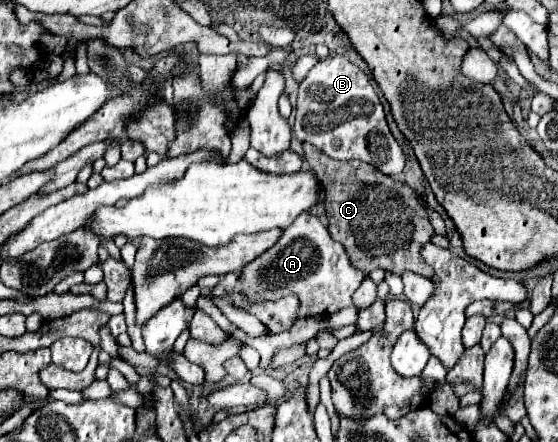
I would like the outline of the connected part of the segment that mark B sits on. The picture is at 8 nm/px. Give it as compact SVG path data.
M324 58L300 82L296 100L294 134L302 142L310 142L330 158L362 160L388 176L404 170L404 152L392 136L382 102L368 82L366 74L348 58Z

